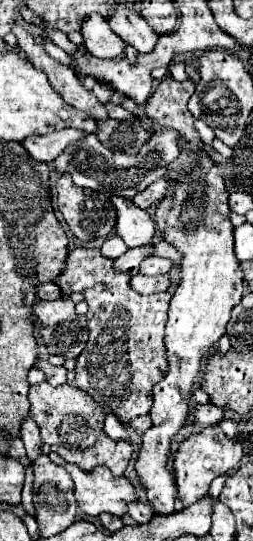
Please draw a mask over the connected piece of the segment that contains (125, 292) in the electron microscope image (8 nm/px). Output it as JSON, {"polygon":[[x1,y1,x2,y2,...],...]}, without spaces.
{"polygon":[[68,249,62,275,56,279,62,297,82,293,88,303,86,329,88,343,76,359,74,387,86,391,108,413,118,415,122,423,146,415,152,407,152,385,166,373,164,325,168,319,170,293,140,295,130,287,130,275,116,273,112,259,102,257,98,249]]}

